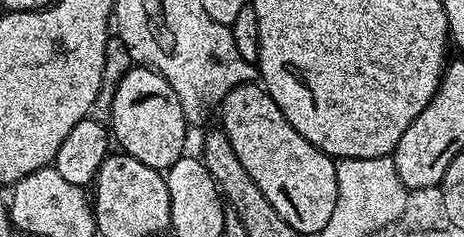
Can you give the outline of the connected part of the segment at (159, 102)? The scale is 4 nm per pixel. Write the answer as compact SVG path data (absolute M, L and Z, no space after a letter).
M133 65L122 76L112 94L110 118L110 135L115 142L116 139L120 142L119 150L142 161L142 165L150 165L150 169L167 172L168 167L185 154L184 142L188 139L190 124L184 115L182 101L178 101L178 93L174 93L167 81L151 67Z

